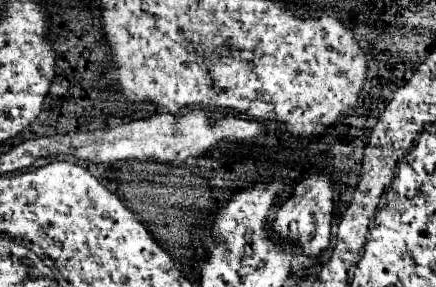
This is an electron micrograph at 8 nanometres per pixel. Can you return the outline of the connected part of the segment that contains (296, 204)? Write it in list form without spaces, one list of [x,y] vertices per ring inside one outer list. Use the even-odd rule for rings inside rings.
[[[314,174],[302,180],[292,196],[278,208],[272,222],[272,230],[288,244],[298,246],[308,258],[318,258],[330,244],[330,222],[332,222],[332,182],[324,174]]]

